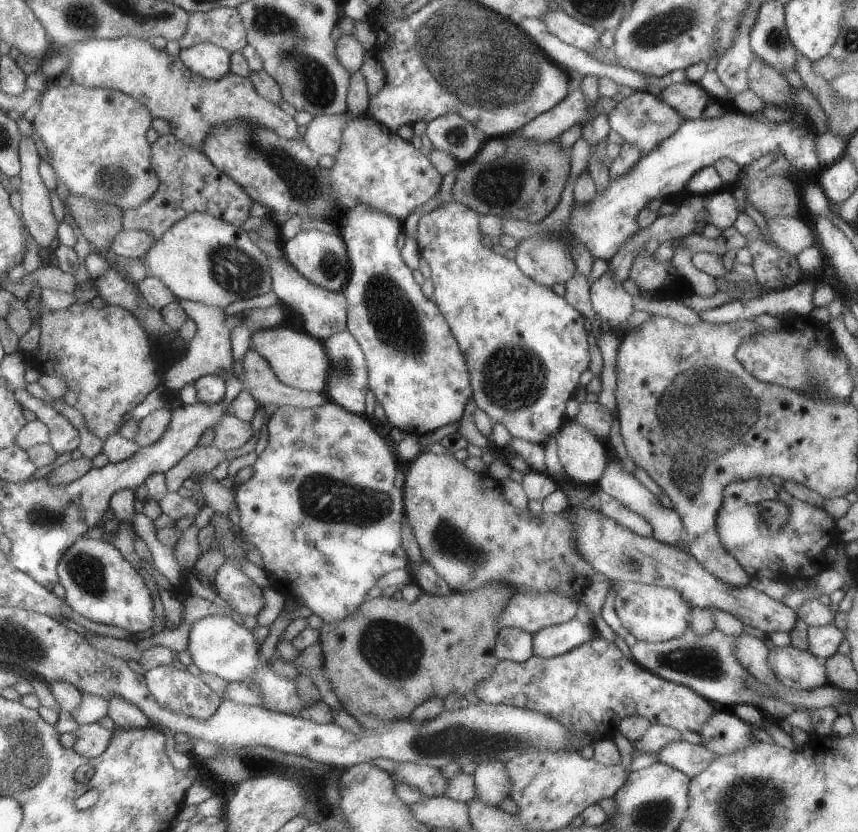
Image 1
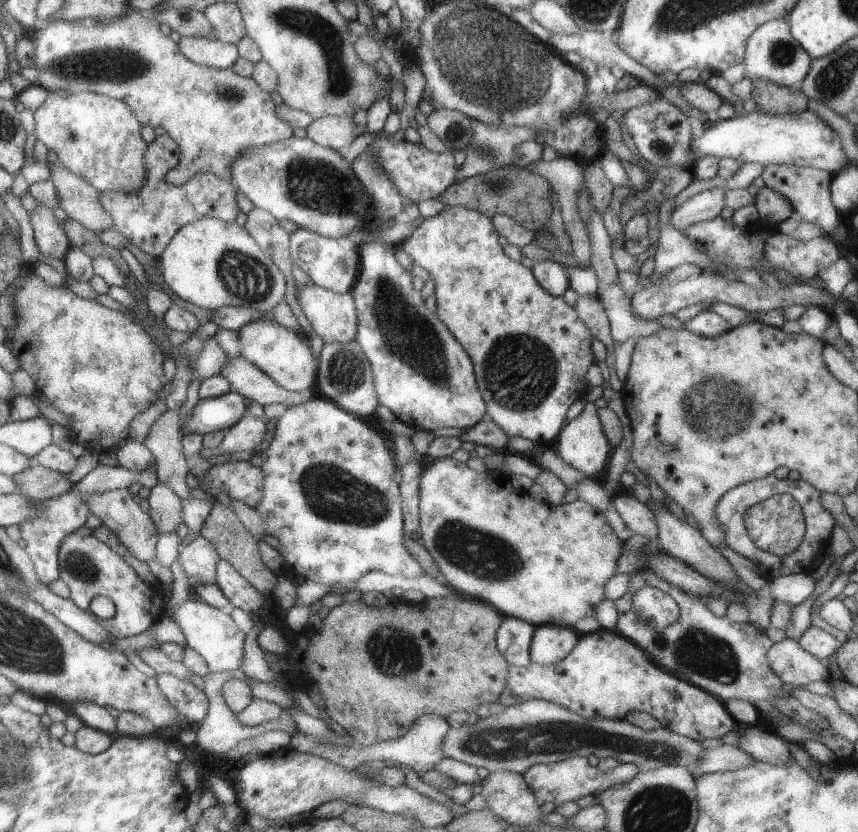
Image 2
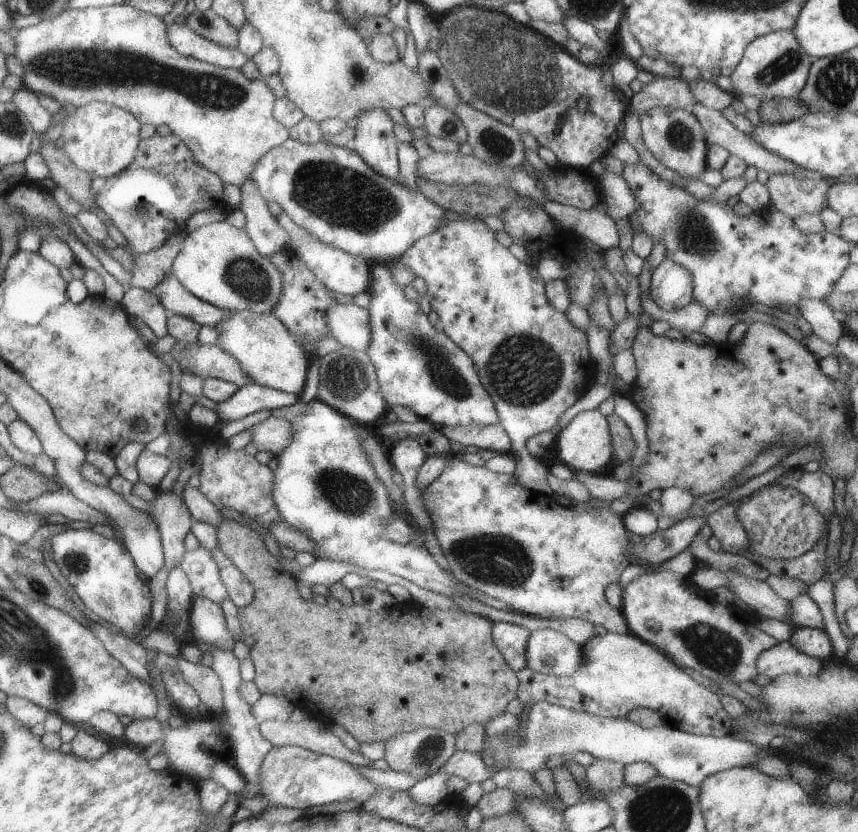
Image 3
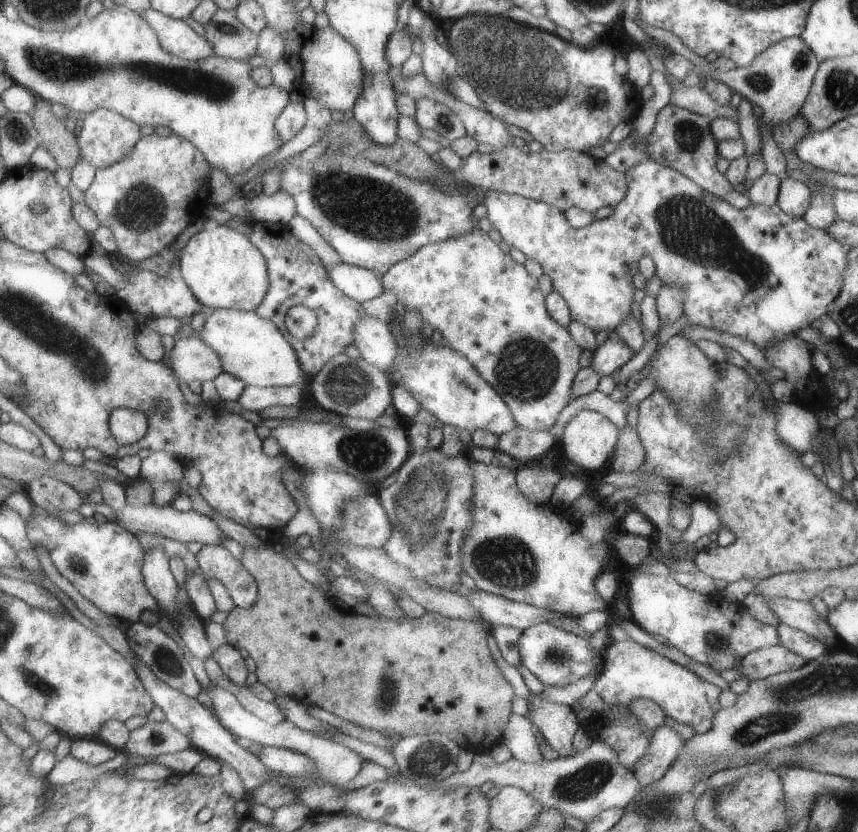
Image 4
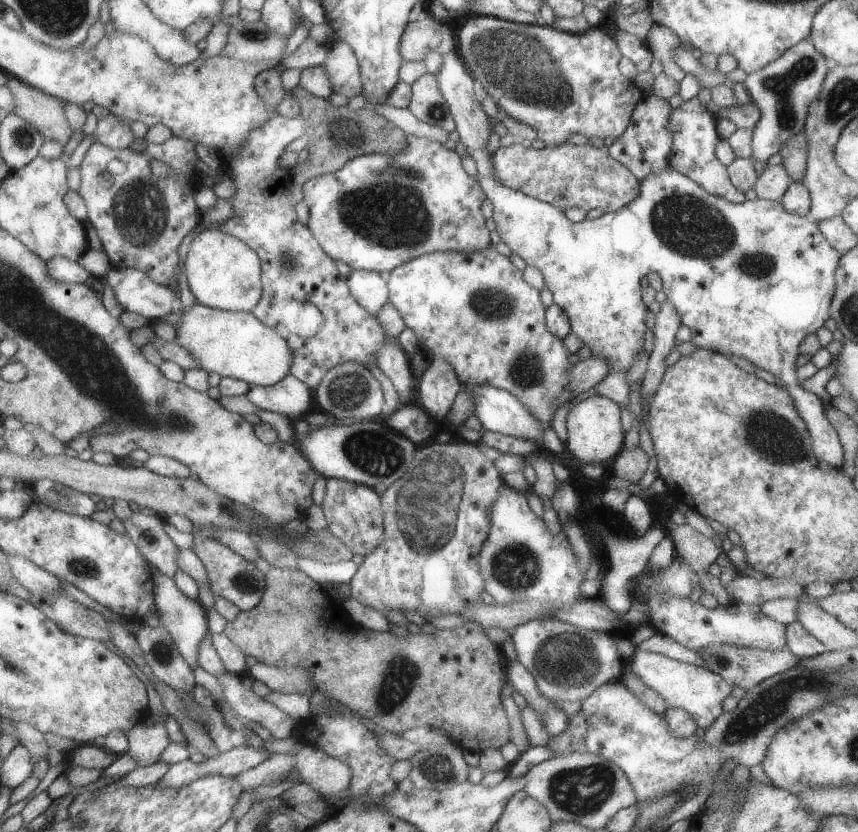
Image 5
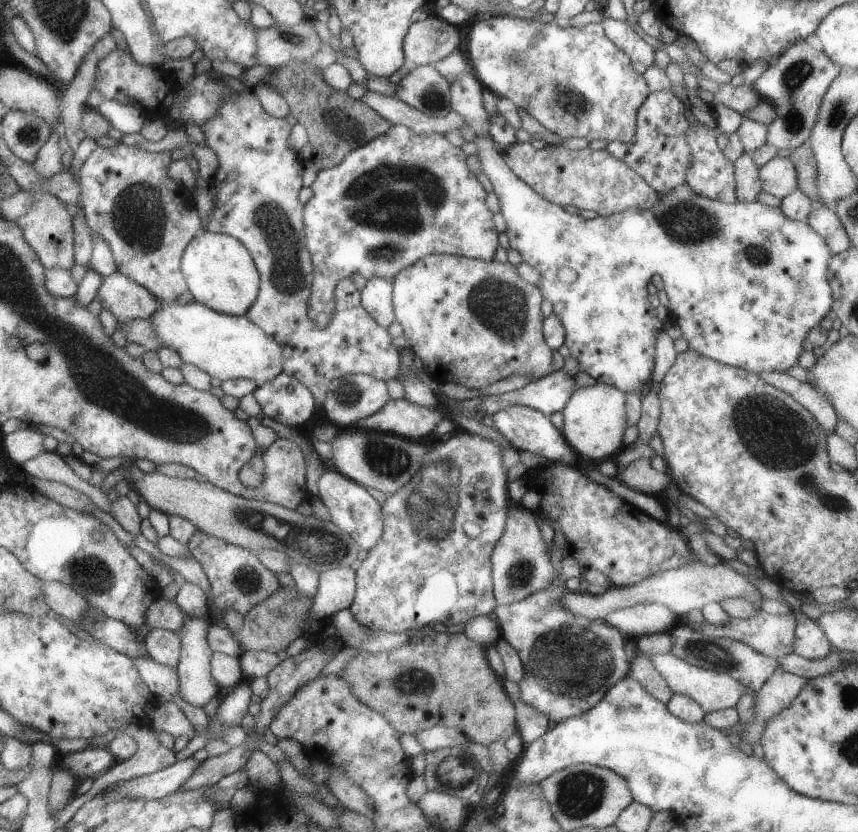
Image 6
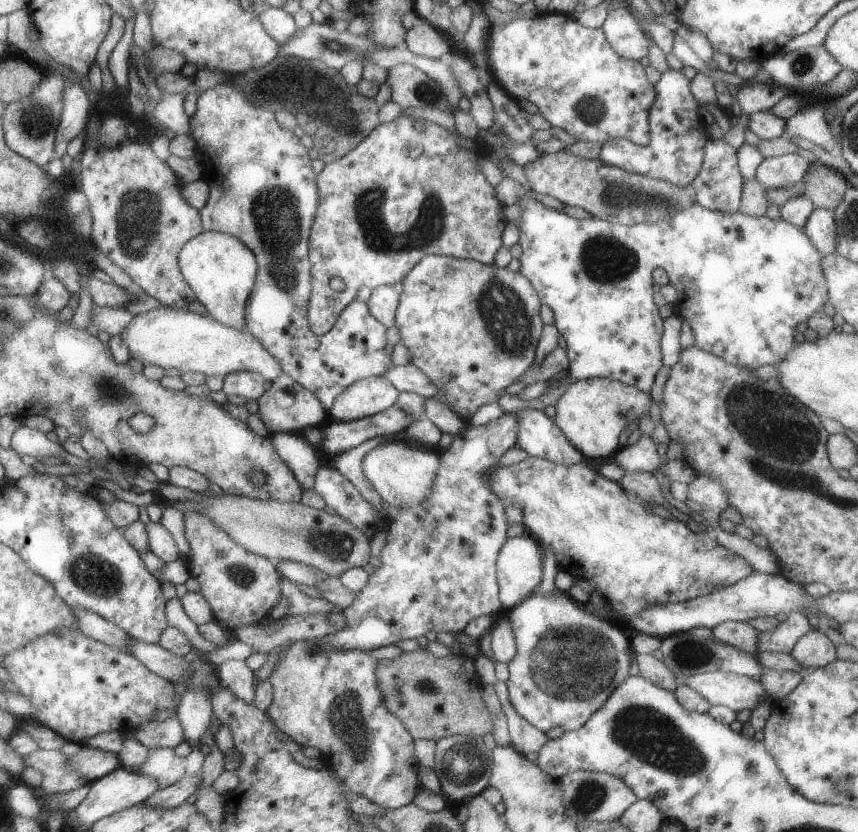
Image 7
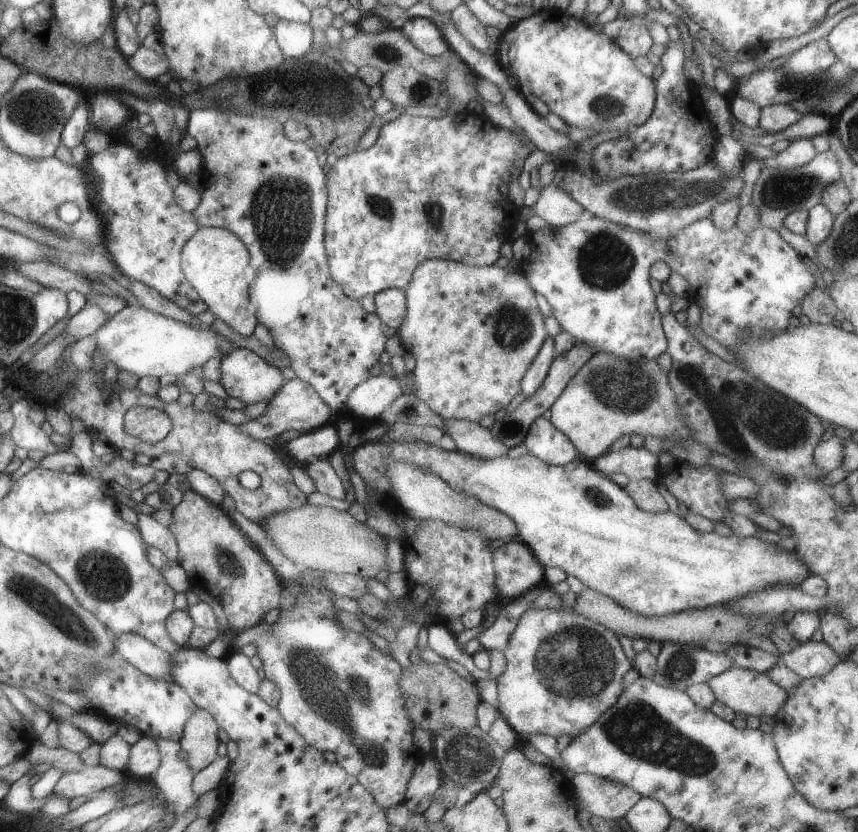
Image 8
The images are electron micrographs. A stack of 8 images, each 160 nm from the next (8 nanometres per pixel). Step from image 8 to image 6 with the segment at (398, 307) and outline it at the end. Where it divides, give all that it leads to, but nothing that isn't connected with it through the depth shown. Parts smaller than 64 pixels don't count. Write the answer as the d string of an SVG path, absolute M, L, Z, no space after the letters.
M368 279L361 291L361 303L380 326L388 328L395 321L393 284L386 279Z

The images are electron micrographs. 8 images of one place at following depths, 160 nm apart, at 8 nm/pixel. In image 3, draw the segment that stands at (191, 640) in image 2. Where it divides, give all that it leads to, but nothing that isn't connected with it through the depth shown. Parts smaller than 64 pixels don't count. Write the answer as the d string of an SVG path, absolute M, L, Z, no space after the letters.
M194 596L190 611L190 624L194 639L207 643L212 648L232 649L235 642L226 628L222 605L204 598Z

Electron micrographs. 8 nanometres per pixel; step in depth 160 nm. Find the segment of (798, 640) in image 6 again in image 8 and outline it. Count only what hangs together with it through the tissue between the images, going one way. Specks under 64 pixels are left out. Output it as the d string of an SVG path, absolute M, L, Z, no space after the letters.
M810 640L801 643L793 651L784 653L780 660L803 680L825 675L842 659L824 640Z

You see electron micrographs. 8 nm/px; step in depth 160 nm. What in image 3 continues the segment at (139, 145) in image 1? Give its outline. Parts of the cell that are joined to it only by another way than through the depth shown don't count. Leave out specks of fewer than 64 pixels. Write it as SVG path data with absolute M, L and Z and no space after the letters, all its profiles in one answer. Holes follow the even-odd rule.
M22 86L12 96L11 101L16 108L24 114L38 134L42 134L50 126L54 125L53 118L58 114L51 115L40 102L38 95L32 90ZM91 101L87 105L78 108L65 108L64 110L61 108L60 111L65 112L65 120L61 127L63 130L61 136L65 138L64 150L80 170L88 173L92 178L113 177L132 162L142 139L140 121L132 113L100 101Z

